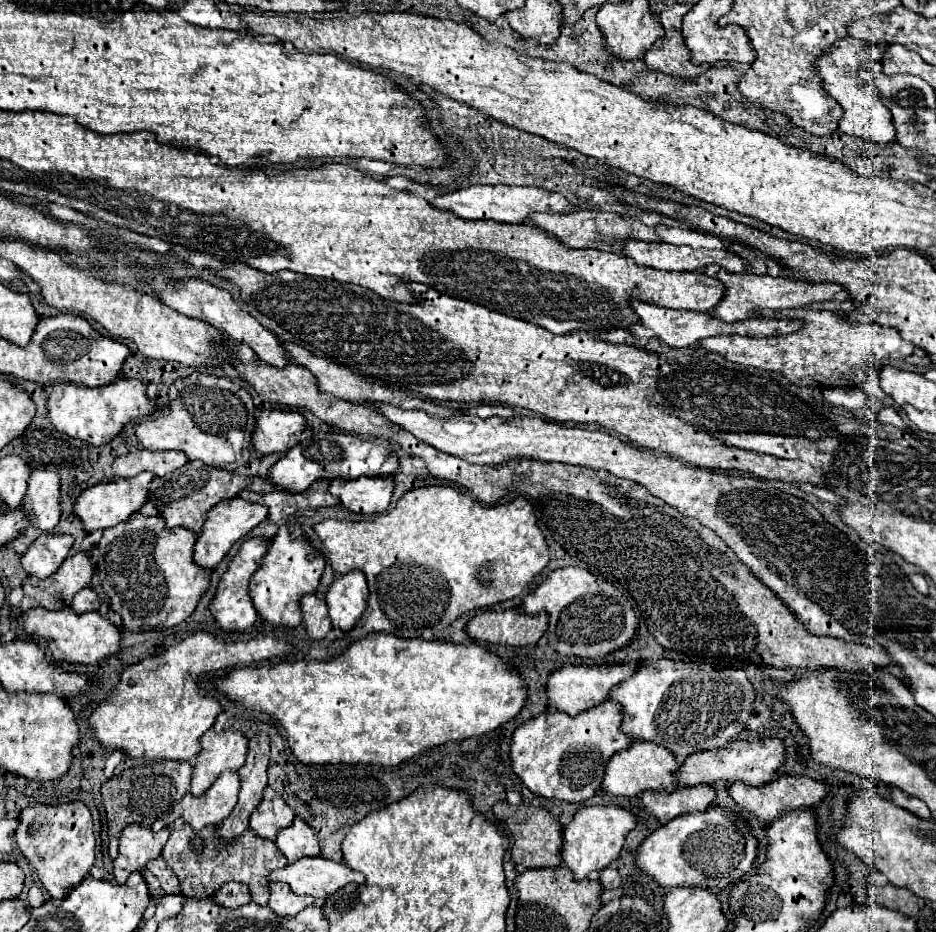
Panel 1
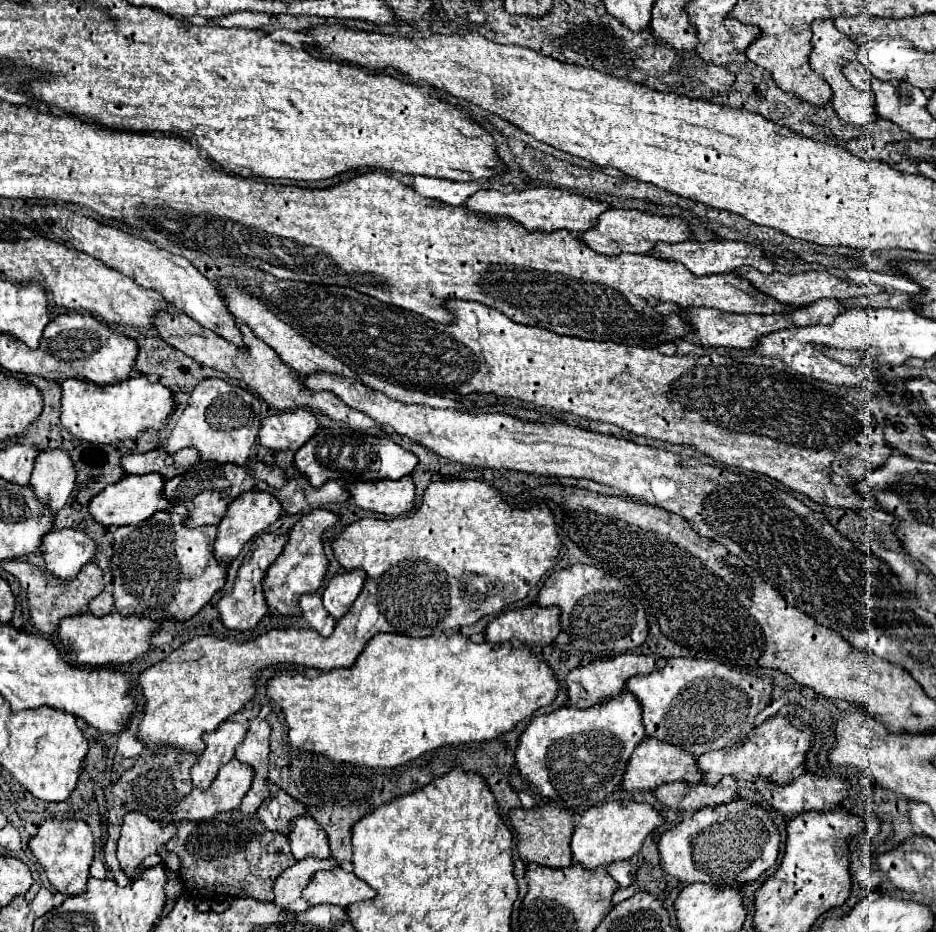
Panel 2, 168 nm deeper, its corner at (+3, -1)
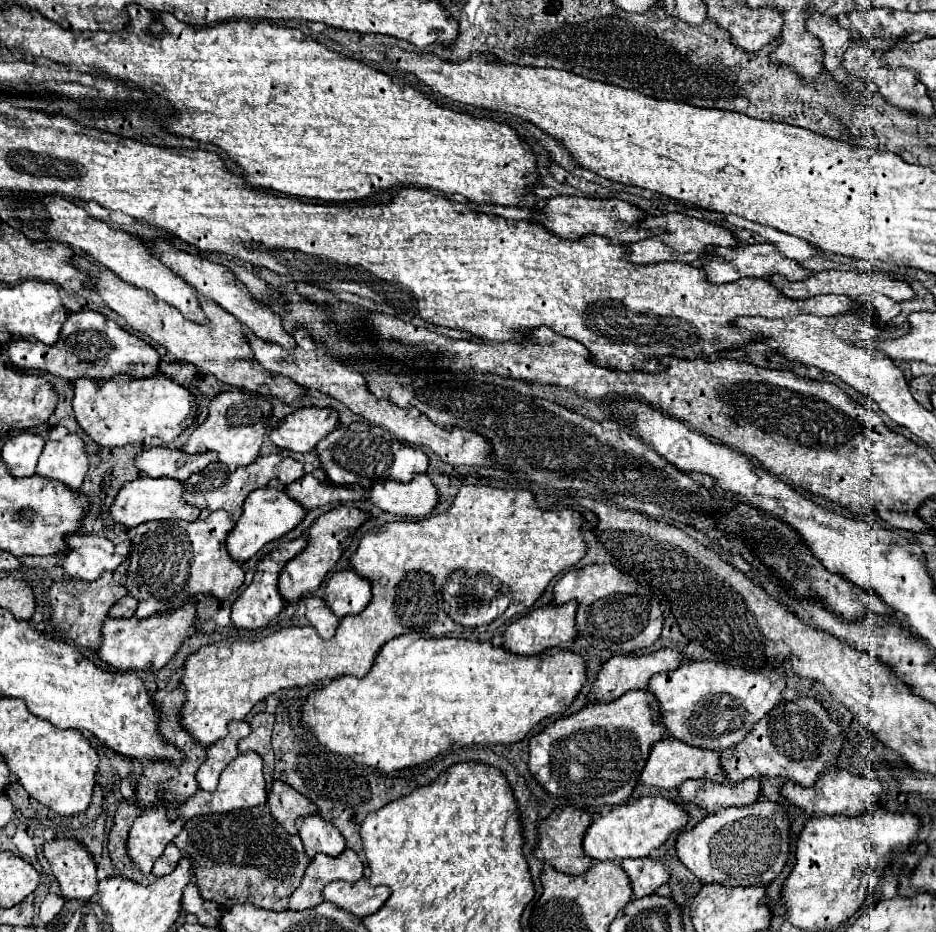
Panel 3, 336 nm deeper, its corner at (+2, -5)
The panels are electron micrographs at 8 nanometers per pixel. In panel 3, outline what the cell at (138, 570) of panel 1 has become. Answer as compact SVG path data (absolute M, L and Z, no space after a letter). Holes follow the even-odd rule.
M214 511L208 519L198 521L148 521L128 529L132 549L128 557L126 589L140 601L136 617L168 613L178 603L198 593L212 593L218 599L230 597L244 583L242 563L232 559L226 549L226 537L234 521L226 511Z

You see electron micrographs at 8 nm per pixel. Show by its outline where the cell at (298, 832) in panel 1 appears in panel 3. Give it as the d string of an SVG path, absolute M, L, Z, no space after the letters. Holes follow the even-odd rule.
M320 815L302 817L296 821L298 833L302 837L306 855L312 859L316 853L326 853L332 857L338 857L346 849L346 841L342 833L328 821L324 821Z

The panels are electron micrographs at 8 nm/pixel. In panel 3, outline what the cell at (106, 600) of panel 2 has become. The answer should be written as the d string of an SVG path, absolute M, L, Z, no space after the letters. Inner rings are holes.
M126 595L122 597L112 609L110 609L110 617L132 617L136 613L136 601L134 597Z

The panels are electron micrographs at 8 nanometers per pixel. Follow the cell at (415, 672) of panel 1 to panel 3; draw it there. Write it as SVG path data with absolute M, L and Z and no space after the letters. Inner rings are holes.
M408 633L388 641L380 649L366 677L338 677L330 685L312 691L302 707L302 723L328 751L390 773L422 765L452 745L522 741L546 717L564 713L584 683L584 659L566 649L548 649L546 653L524 657L504 647L494 647L490 641L436 639Z

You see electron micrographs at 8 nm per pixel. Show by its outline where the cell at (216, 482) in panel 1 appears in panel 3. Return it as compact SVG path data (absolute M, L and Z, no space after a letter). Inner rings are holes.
M270 453L270 455L260 455L256 463L248 465L248 467L238 467L236 471L230 471L224 463L210 463L210 467L206 467L204 471L192 475L184 487L186 487L186 493L184 493L184 499L186 503L190 505L196 505L200 509L210 509L210 511L218 511L218 509L224 509L232 515L234 521L238 521L238 517L242 515L242 499L258 489L258 487L266 487L266 483L270 479L280 479L284 483L290 483L290 481L296 481L300 475L300 463L294 461L292 457L284 457L284 455L278 455L278 453Z

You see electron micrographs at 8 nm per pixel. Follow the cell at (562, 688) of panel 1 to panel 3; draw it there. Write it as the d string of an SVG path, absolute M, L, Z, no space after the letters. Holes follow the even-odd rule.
M660 649L656 653L648 653L648 655L618 655L618 657L612 657L610 661L606 661L592 685L592 691L590 691L590 699L592 701L614 701L618 699L620 695L624 695L626 691L630 689L646 689L648 687L648 681L652 675L656 673L664 673L664 671L674 671L678 669L682 663L682 653L676 651L676 649Z

